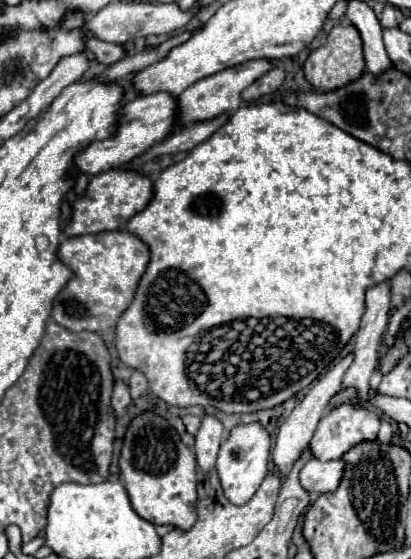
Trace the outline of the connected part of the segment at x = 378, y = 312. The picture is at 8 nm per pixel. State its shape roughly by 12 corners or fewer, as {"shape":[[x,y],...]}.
{"shape":[[389,283],[367,291],[353,363],[341,389],[369,395],[369,377],[389,321]]}

